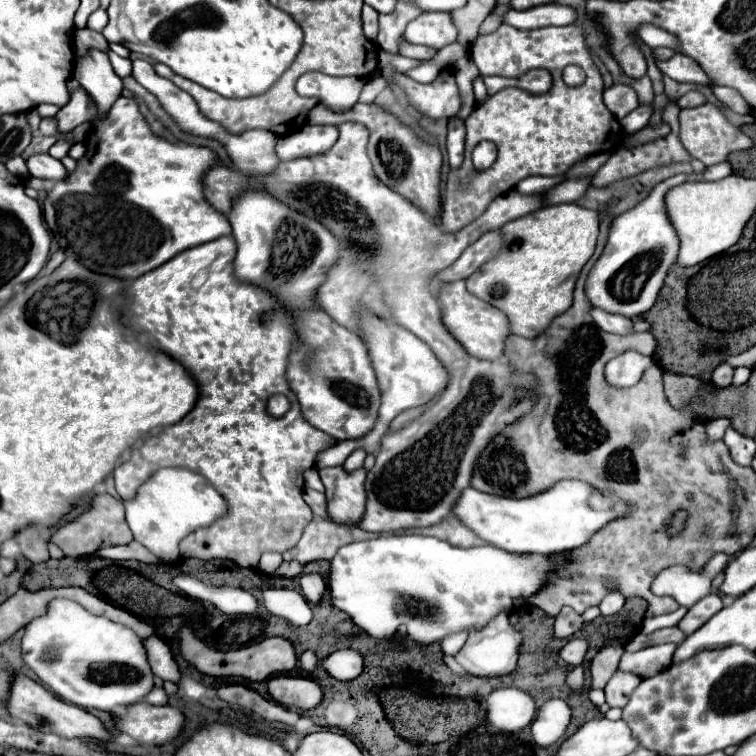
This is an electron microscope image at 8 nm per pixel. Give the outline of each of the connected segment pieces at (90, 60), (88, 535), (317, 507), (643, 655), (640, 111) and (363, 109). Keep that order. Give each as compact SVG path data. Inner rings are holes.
M91 50L77 58L71 78L77 80L93 96L101 116L111 108L111 104L121 96L123 90L123 82L113 72L105 52Z
M97 492L91 498L91 506L89 510L85 510L83 514L79 514L75 520L59 526L49 542L53 542L55 546L59 546L61 550L81 550L81 552L95 552L103 546L117 546L117 544L129 544L133 540L131 530L125 522L125 508L123 502L119 498L113 498L107 492Z
M307 488L303 492L303 500L309 504L309 508L313 510L313 514L317 514L321 518L327 518L327 512L325 512L325 494Z
M663 644L663 646L649 646L639 652L625 652L619 670L633 672L639 678L649 678L659 674L659 670L667 668L671 664L671 656L675 652L675 644Z
M652 103L640 105L626 117L621 119L620 125L626 134L633 134L647 125L653 114L654 107Z
M357 102L347 112L335 112L325 104L317 104L309 112L309 124L339 124L339 122L359 122L369 130L369 158L373 162L377 178L393 188L395 192L409 198L425 214L439 212L439 174L441 174L441 150L435 144L423 142L409 126L405 126L397 116L385 112L379 104Z

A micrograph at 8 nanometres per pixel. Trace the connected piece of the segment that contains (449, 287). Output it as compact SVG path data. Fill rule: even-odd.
M451 282L441 288L439 304L443 310L443 324L447 330L467 348L471 356L477 356L481 360L497 360L505 352L505 342L511 336L511 326L507 316L499 312L499 308L479 300L471 292L467 292L465 282Z

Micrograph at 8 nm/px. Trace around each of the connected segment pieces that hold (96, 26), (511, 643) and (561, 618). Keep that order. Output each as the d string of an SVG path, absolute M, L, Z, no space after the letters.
M95 10L91 16L89 16L89 22L87 22L87 28L91 28L91 30L97 30L97 32L101 32L103 28L107 26L107 12L105 10Z
M499 614L497 618L493 618L487 628L483 628L481 632L471 632L465 646L461 648L461 652L455 656L455 660L473 676L483 676L483 678L491 678L491 676L505 676L511 674L517 666L517 658L519 658L519 646L521 646L521 634L509 624L507 614Z
M565 606L559 616L555 618L555 636L557 638L569 638L571 634L575 634L579 628L583 626L583 618L571 608Z

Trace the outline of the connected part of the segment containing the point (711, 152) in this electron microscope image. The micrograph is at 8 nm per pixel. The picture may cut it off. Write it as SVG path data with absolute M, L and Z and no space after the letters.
M703 104L697 108L683 108L679 114L681 130L679 130L679 140L681 144L691 152L691 156L699 158L705 166L713 166L719 162L725 162L731 152L747 150L753 146L753 140L741 132L741 128L733 126L723 110L719 110L715 104Z

